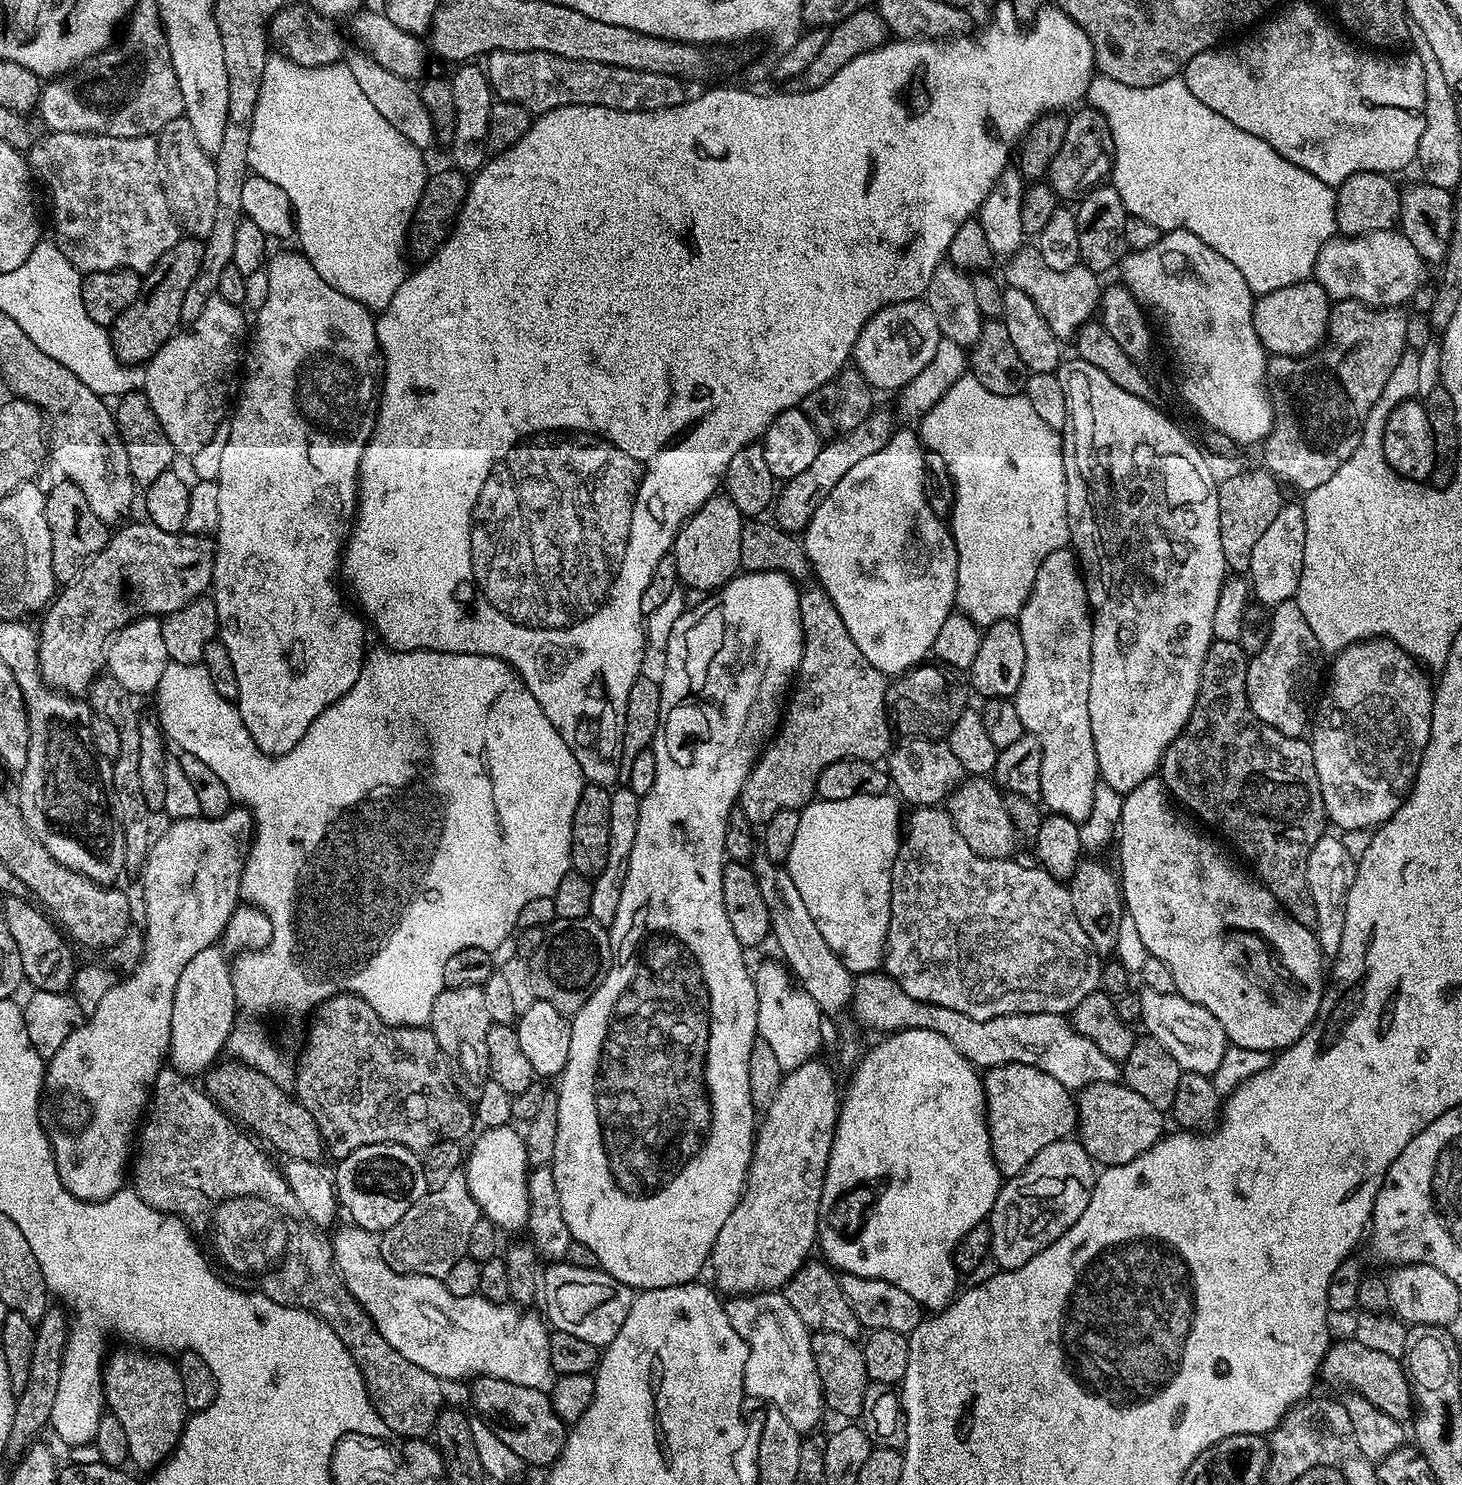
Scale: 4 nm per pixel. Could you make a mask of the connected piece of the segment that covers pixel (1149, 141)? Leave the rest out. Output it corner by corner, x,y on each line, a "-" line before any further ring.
1096,74
1088,83
1086,100
1091,107
1098,109
1104,115
1110,134
1114,138
1116,156
1112,159
1110,184
1111,187
1118,190
1129,217
1136,217
1142,219
1143,222
1150,223
1161,234
1176,232
1181,228
1202,238
1202,242
1206,242
1206,246
1218,250
1218,254
1222,254
1222,258
1226,258
1226,262
1234,262
1234,266
1238,266
1238,270
1242,270
1242,278
1246,278
1246,286
1250,286
1250,290
1257,297
1270,294
1274,290
1282,290
1282,286
1302,282
1315,273
1318,252
1322,250
1326,241
1331,240
1338,232
1336,188
1333,185
1322,182
1318,178
1314,178
1314,174
1294,166
1294,162
1279,156
1270,145
1262,142
1262,138
1254,138
1254,134
1246,134
1246,130
1238,130
1238,126
1234,126
1234,122
1226,122
1226,118
1214,114
1214,110
1210,110
1202,102
1198,102
1198,98
1194,98
1194,94
1190,94
1183,78
1173,78
1166,82
1158,82
1154,86
1135,88
1126,86
1126,82
1114,82
1114,78

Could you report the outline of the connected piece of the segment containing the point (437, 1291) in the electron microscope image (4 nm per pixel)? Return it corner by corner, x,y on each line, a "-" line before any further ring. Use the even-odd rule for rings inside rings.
355,1226
347,1227
337,1227
330,1236
332,1257
336,1263
336,1270
340,1273
340,1281
346,1286
348,1293
362,1305
364,1312
374,1322
378,1334
382,1334
382,1338
386,1338
386,1342
390,1342
390,1346
394,1346
394,1350
402,1354
402,1358
410,1358
414,1366
422,1366
422,1370
440,1377
444,1382
464,1379
467,1381
469,1378
489,1376
502,1378
506,1382
514,1382
527,1388
540,1388
544,1383
549,1383
550,1328
539,1315
536,1317
534,1313
528,1312
532,1310
525,1310
512,1302
496,1304
479,1294
455,1296
450,1294
450,1290
446,1290
443,1280
396,1272
390,1266
386,1266
382,1258
377,1233
367,1232
364,1228

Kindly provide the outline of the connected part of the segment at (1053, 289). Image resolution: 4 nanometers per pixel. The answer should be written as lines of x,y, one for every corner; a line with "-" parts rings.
1036,250
1015,252
1007,257
1005,264
1008,264
1004,268
1007,287
1022,290
1022,294
1026,294
1026,298
1038,306
1038,314
1046,318
1046,326
1054,330
1061,342
1071,341
1079,328
1097,315
1102,291
1101,277
1083,264
1075,264
1070,270
1050,270

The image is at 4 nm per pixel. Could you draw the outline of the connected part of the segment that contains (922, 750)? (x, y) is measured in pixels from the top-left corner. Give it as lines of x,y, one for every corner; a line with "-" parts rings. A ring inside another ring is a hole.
908,738
900,743
886,757
886,771
895,795
905,805
943,805
966,776
964,767
958,762
958,758
954,758
954,750
950,750
943,739

